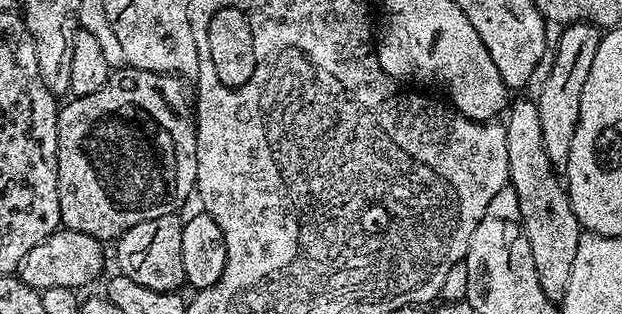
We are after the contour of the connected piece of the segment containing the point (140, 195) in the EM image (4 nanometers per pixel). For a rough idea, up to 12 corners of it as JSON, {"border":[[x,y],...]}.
{"border":[[126,65],[58,109],[64,229],[116,240],[197,184],[186,83]]}

